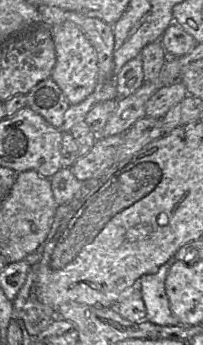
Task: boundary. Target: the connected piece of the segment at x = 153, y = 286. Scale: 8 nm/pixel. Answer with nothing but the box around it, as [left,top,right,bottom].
[138,257,179,326]

